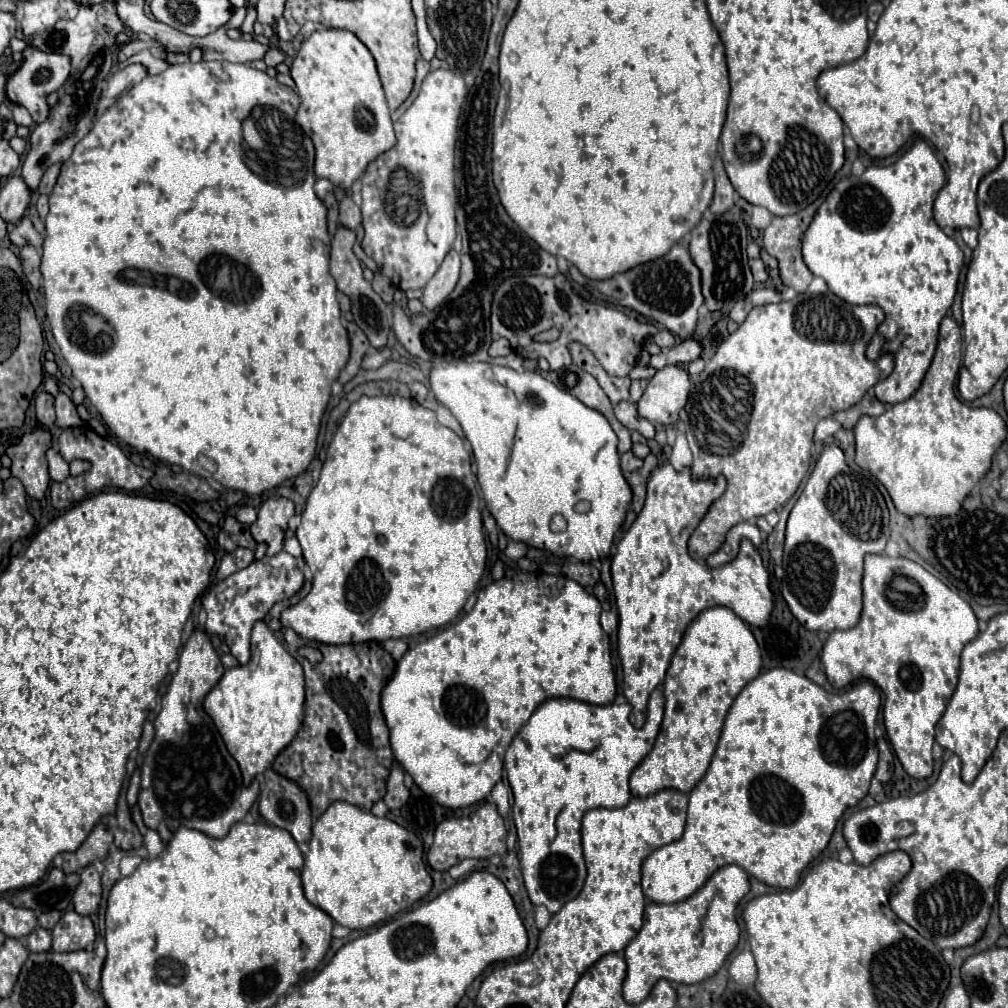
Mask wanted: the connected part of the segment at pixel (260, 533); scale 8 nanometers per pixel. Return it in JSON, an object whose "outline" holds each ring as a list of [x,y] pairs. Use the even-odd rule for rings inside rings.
{"outline":[[[268,498],[260,510],[258,520],[252,524],[252,538],[256,542],[266,542],[268,556],[274,556],[282,550],[284,532],[288,528],[288,520],[294,514],[294,504],[288,498]]]}

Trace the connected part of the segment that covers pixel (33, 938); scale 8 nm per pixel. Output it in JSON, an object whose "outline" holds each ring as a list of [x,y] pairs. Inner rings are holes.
{"outline":[[[36,928],[26,938],[26,946],[30,952],[48,952],[52,948],[52,934],[44,928]]]}

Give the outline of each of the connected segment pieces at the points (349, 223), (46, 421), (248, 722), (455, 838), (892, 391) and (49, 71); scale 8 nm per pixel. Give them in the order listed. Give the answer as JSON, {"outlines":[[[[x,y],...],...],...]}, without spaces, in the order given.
{"outlines":[[[[346,196],[340,202],[340,222],[344,228],[350,228],[350,230],[356,230],[356,226],[360,226],[360,222],[362,222],[360,208],[352,202],[350,196]]],[[[40,392],[34,400],[34,406],[36,406],[36,418],[42,426],[52,426],[56,416],[54,416],[54,396],[50,396],[48,392]]],[[[256,622],[251,632],[250,661],[246,665],[238,665],[236,668],[228,668],[228,670],[224,672],[222,680],[220,680],[220,682],[218,682],[218,684],[208,692],[208,696],[206,696],[206,700],[204,700],[204,710],[206,710],[206,714],[214,720],[214,724],[216,724],[216,728],[218,728],[218,732],[220,732],[220,734],[222,734],[222,738],[224,738],[224,744],[226,744],[226,748],[228,748],[228,752],[230,752],[230,754],[234,756],[234,760],[240,764],[243,785],[249,786],[254,780],[254,776],[256,776],[256,774],[260,774],[260,772],[264,772],[264,770],[274,762],[276,754],[278,754],[280,750],[284,750],[284,748],[292,742],[292,738],[296,736],[296,732],[298,732],[298,728],[300,728],[300,724],[302,724],[302,718],[304,718],[304,672],[302,672],[302,666],[300,666],[300,662],[298,662],[298,660],[294,660],[294,658],[286,652],[286,648],[284,648],[276,638],[274,638],[272,630],[270,630],[264,622]]],[[[481,804],[474,814],[466,818],[448,818],[436,826],[434,840],[426,854],[428,864],[434,870],[448,870],[450,866],[466,858],[490,858],[494,854],[502,856],[506,852],[506,826],[496,810],[496,804]]],[[[915,138],[894,164],[870,166],[858,178],[840,178],[816,210],[802,238],[804,264],[814,276],[826,280],[830,292],[844,298],[848,304],[878,304],[884,310],[886,318],[878,326],[874,340],[870,340],[866,356],[870,360],[878,360],[886,352],[894,356],[893,372],[874,386],[876,398],[886,404],[908,400],[922,384],[936,350],[938,326],[948,314],[956,294],[964,256],[958,244],[946,236],[932,218],[932,204],[944,182],[944,170],[932,148],[922,138]]],[[[26,48],[24,52],[24,62],[22,66],[14,72],[14,76],[8,78],[8,84],[6,84],[6,96],[14,102],[14,104],[20,104],[24,106],[30,116],[34,118],[34,122],[44,122],[48,118],[48,110],[50,106],[46,104],[46,96],[54,90],[58,90],[68,74],[70,74],[70,58],[64,56],[64,54],[46,54],[46,52],[40,52],[36,48]]]]}

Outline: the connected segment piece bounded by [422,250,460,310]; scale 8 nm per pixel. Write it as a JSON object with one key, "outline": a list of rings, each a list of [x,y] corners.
{"outline":[[[450,250],[438,268],[438,272],[432,276],[432,280],[424,288],[422,302],[426,310],[434,310],[456,286],[460,276],[460,254],[456,250]]]}

